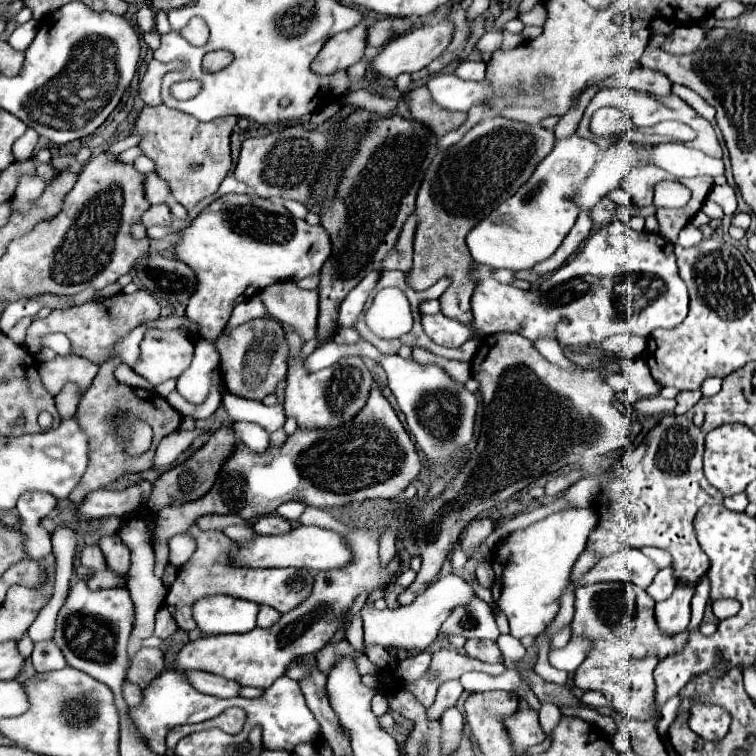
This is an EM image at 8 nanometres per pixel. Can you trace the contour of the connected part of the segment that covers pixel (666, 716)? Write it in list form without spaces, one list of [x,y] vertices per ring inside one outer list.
[[[674,694],[674,696],[662,706],[662,710],[658,712],[658,722],[656,722],[656,726],[658,726],[658,732],[660,732],[664,738],[666,738],[666,734],[668,734],[668,726],[672,724],[672,720],[674,720],[676,714],[678,714],[680,704],[682,704],[680,694]]]

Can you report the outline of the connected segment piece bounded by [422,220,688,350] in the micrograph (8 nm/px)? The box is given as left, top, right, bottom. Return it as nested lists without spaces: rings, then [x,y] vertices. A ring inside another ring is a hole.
[[[620,220],[594,232],[572,260],[530,290],[496,282],[492,268],[482,264],[474,268],[474,278],[478,286],[472,296],[474,322],[470,326],[448,320],[444,314],[422,316],[422,326],[436,344],[458,348],[470,340],[476,330],[482,336],[518,332],[532,342],[552,338],[560,346],[576,350],[600,344],[614,334],[650,336],[656,328],[674,328],[688,312],[688,290],[678,274],[674,246],[670,248],[670,242],[654,232],[642,232],[640,236]],[[622,276],[624,292],[616,292]]]

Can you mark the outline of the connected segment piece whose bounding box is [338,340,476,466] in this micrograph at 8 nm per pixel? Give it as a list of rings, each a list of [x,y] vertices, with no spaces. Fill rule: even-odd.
[[[356,342],[352,346],[338,346],[338,356],[360,356],[378,362],[388,376],[388,388],[392,390],[398,408],[406,416],[406,424],[414,434],[418,446],[424,450],[426,458],[432,464],[442,464],[454,456],[454,452],[462,450],[474,432],[474,416],[476,416],[476,398],[462,384],[454,384],[442,368],[418,364],[414,358],[404,360],[400,356],[384,356],[370,342]]]

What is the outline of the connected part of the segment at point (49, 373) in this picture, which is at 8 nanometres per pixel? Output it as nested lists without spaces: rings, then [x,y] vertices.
[[[68,354],[68,356],[56,356],[50,362],[40,364],[40,376],[42,382],[46,386],[48,392],[52,392],[54,396],[66,386],[66,384],[76,384],[80,394],[84,394],[94,376],[98,374],[98,366],[92,364],[90,360],[76,356],[76,354]]]

